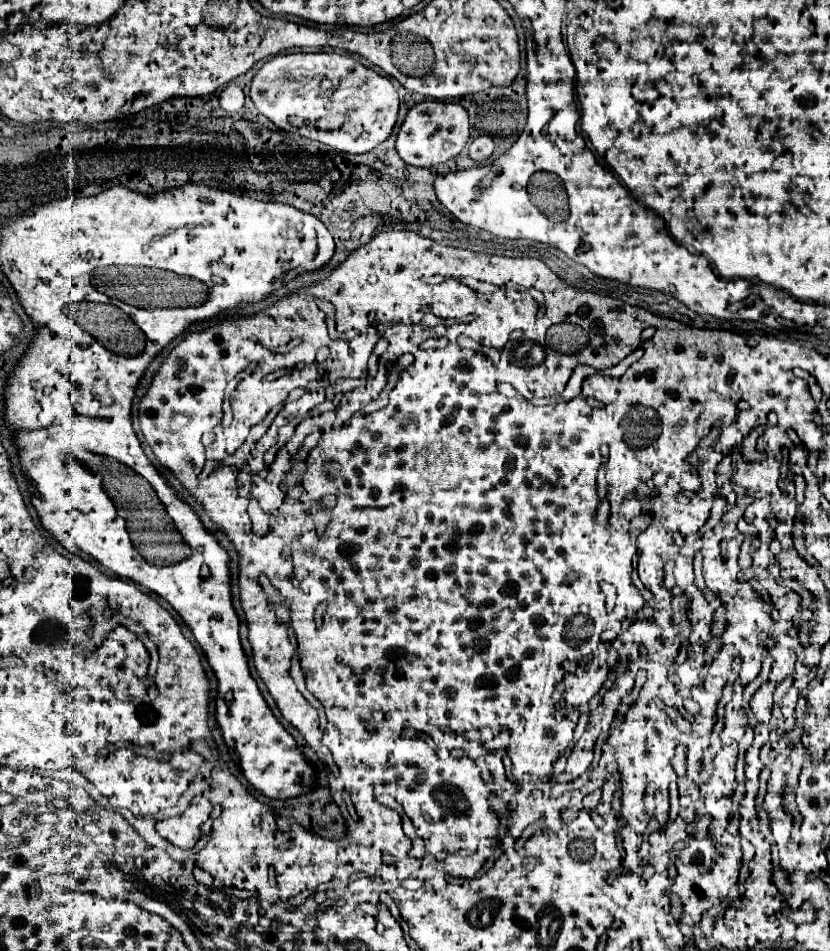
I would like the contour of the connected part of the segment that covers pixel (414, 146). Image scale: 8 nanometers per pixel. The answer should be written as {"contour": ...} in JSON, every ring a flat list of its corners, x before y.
{"contour":[[424,100,408,110,396,136,396,150,404,162,412,166,430,168,434,164,442,164,458,156,468,138,470,138,468,112,460,104,452,100]]}

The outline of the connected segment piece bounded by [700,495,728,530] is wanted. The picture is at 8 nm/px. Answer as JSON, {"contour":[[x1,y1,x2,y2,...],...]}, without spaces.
{"contour":[[719,495,713,502,713,510,711,511,709,520,707,520,707,523,700,530,713,529,718,524,727,506,727,501]]}

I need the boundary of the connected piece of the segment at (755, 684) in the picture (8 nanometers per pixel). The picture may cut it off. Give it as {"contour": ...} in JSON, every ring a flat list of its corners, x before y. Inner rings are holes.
{"contour":[[764,658,761,665,761,672,760,674,752,681,752,696,758,690,760,685,764,683,770,674,771,666,773,663,772,658]]}

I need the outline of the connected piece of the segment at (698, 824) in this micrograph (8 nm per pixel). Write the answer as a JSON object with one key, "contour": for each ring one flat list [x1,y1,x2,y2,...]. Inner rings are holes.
{"contour":[[709,815,699,816,694,822,692,822,687,830,689,834,697,839,706,838,706,832,708,826,711,824,712,818]]}

